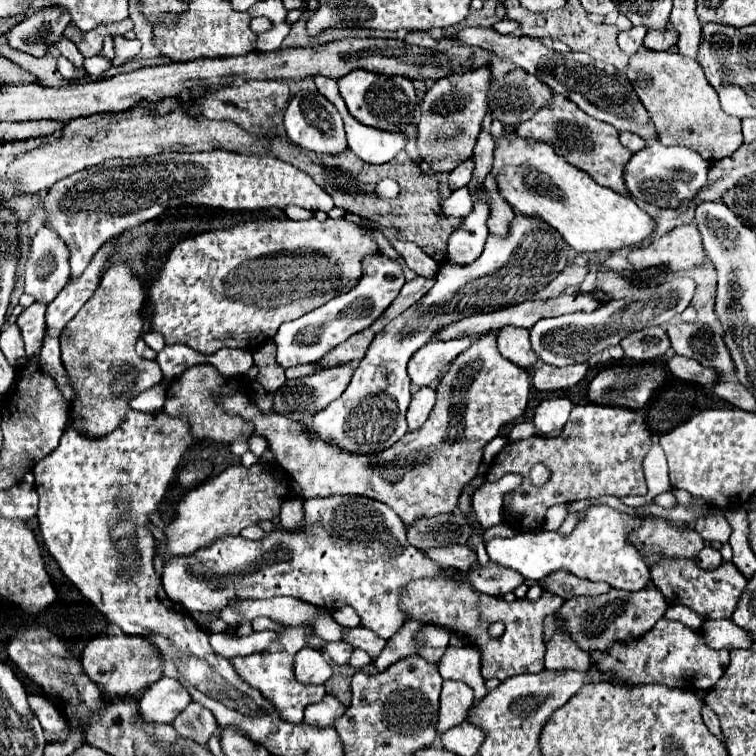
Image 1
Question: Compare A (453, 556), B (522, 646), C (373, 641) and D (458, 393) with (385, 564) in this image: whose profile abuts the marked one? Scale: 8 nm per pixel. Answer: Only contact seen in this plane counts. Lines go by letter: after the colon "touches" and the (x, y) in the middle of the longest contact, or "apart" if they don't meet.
A: touches (445, 566)
B: touches (446, 578)
C: touches (373, 631)
D: touches (364, 496)

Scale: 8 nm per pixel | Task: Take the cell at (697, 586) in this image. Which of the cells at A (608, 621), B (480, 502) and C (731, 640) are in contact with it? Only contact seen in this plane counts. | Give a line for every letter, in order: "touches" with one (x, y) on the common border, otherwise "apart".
A: touches (662, 594)
B: apart
C: touches (717, 618)

